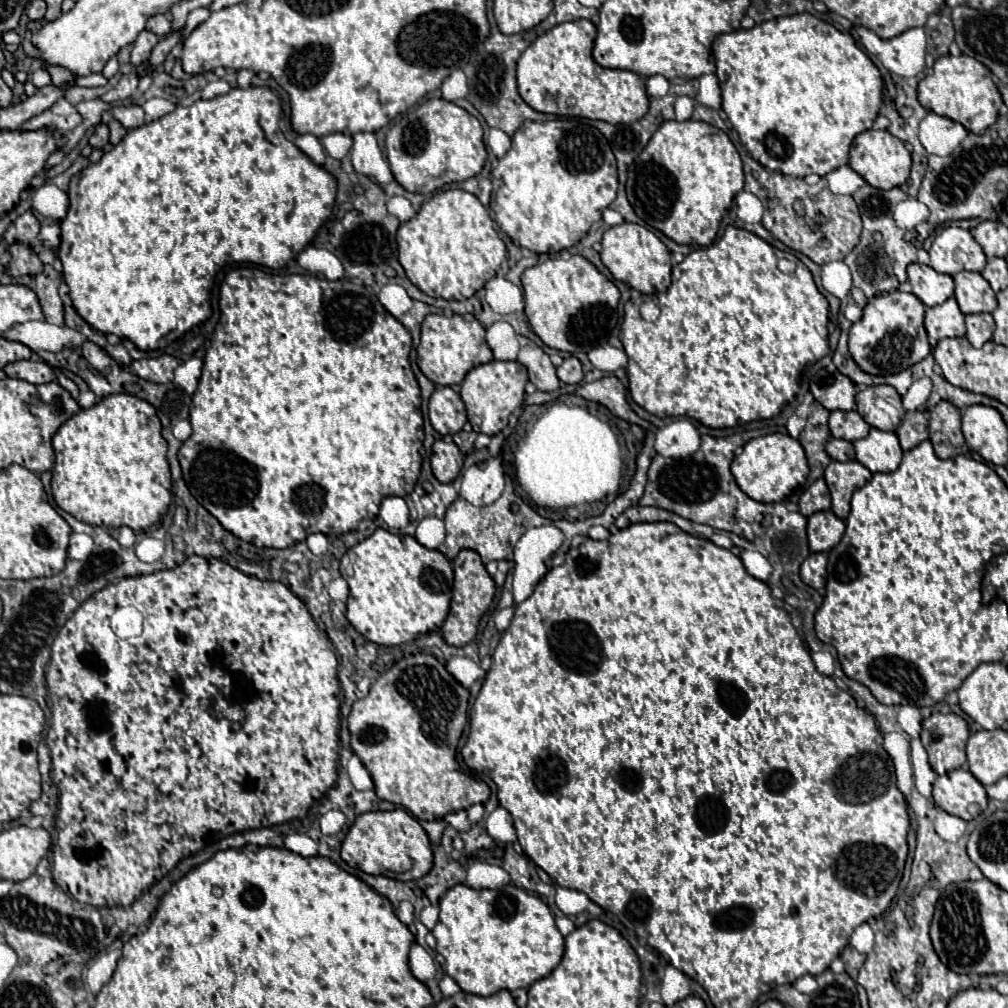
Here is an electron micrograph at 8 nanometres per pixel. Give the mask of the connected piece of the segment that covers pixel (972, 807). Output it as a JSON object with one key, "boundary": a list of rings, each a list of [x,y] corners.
{"boundary":[[[966,768],[938,776],[932,796],[942,810],[964,820],[976,818],[988,804],[984,786]]]}

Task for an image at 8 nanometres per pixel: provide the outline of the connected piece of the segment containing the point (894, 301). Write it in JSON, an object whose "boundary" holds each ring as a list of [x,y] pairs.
{"boundary":[[[888,292],[876,296],[864,308],[864,316],[852,324],[848,350],[856,364],[876,376],[888,376],[902,372],[930,354],[930,344],[924,328],[924,304],[920,298],[908,292]]]}

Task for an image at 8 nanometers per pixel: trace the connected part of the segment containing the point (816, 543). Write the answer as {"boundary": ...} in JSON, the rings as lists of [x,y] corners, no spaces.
{"boundary":[[[832,510],[816,512],[808,518],[808,542],[812,552],[826,552],[834,548],[844,534],[844,520],[836,518]]]}

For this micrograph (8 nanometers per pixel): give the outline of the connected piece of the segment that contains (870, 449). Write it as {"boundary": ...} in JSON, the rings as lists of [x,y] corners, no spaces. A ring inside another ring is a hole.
{"boundary":[[[872,428],[870,434],[854,442],[856,460],[864,464],[872,474],[894,472],[902,460],[902,448],[898,444],[896,432],[884,432]]]}

